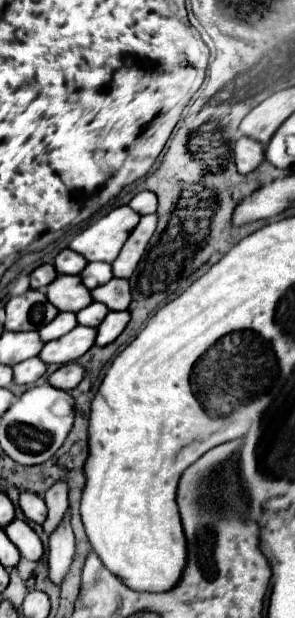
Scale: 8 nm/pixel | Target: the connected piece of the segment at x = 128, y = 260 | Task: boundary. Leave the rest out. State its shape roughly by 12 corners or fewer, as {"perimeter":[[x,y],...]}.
{"perimeter":[[156,214],[140,218],[112,262],[116,278],[130,278],[156,230]]}

